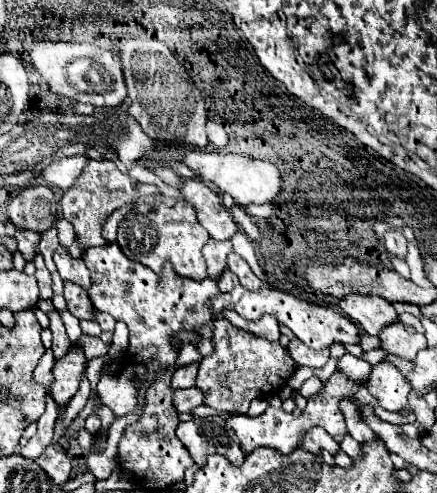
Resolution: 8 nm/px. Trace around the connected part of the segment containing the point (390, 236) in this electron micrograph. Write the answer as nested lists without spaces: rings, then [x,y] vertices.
[[[386,233],[384,245],[386,245],[386,251],[398,259],[404,259],[408,253],[408,241],[402,233]]]

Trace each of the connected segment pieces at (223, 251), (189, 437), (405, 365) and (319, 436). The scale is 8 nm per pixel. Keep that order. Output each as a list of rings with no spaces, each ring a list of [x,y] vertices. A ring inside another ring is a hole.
[[[210,239],[202,253],[204,253],[204,259],[206,259],[206,265],[208,265],[208,277],[218,281],[220,275],[224,273],[226,269],[226,257],[228,253],[232,251],[232,243],[230,241],[214,241]]]
[[[192,419],[180,423],[176,435],[200,467],[204,467],[208,455],[214,453],[224,455],[234,465],[240,465],[244,461],[238,437],[230,429],[224,431],[220,425],[212,423],[212,419]]]
[[[388,354],[384,358],[384,361],[388,361],[388,362],[391,362],[394,365],[396,365],[396,367],[398,368],[398,370],[404,376],[406,376],[408,373],[410,373],[410,371],[412,371],[412,369],[414,367],[413,361],[404,360],[404,359],[401,359],[400,357],[398,357],[396,355],[392,355],[392,354]]]
[[[316,427],[316,429],[308,429],[306,435],[302,437],[302,449],[310,453],[320,453],[320,449],[326,449],[334,455],[340,449],[340,445],[324,429]]]

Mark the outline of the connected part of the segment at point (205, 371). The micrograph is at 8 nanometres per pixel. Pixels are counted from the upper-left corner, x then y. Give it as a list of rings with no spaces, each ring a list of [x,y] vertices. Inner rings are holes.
[[[222,317],[212,323],[212,343],[212,355],[200,361],[196,387],[204,393],[204,405],[220,413],[246,415],[254,399],[278,393],[288,383],[290,375],[296,371],[294,359],[280,343],[270,343],[260,337],[254,337],[234,327]]]

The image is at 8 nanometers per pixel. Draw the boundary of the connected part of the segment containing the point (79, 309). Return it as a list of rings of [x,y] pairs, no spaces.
[[[66,281],[64,283],[64,299],[68,303],[68,311],[76,319],[92,319],[94,317],[94,307],[92,307],[92,301],[88,297],[88,291],[82,289],[80,285]]]

